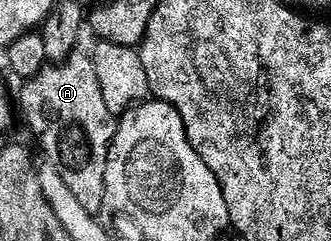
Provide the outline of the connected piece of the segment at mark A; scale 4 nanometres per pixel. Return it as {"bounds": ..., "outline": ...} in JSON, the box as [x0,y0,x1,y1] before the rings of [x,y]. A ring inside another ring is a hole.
{"bounds":[17,53,117,216],"outline":[[[76,53],[64,63],[48,65],[37,77],[26,80],[17,107],[27,118],[28,129],[39,138],[39,147],[47,154],[46,162],[59,172],[83,208],[98,216],[105,207],[105,169],[117,119],[105,106],[105,97],[101,97],[94,58],[83,54]]]}

